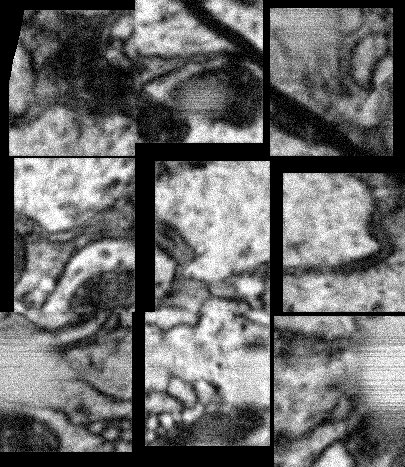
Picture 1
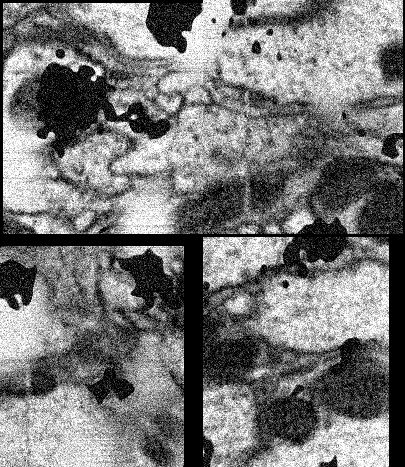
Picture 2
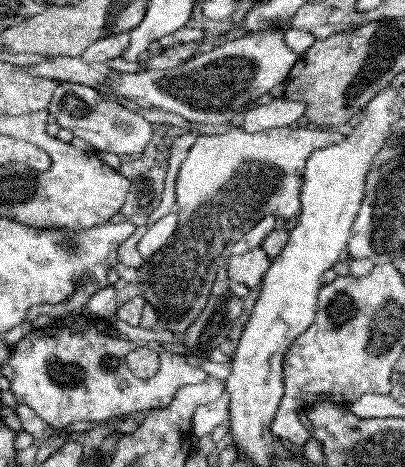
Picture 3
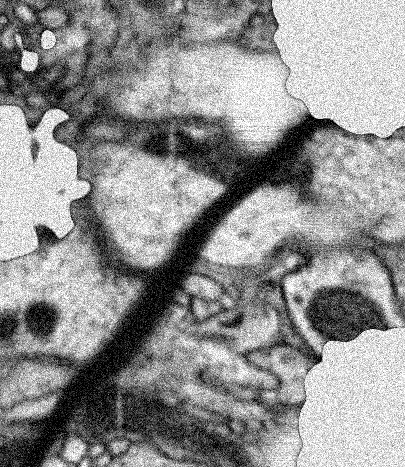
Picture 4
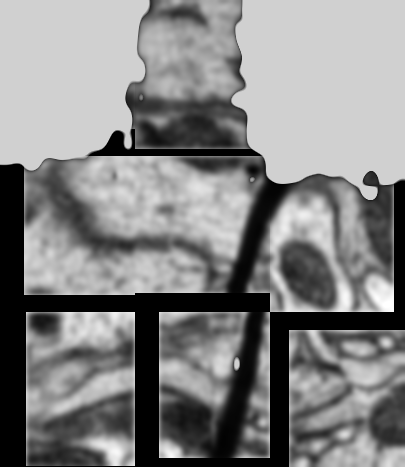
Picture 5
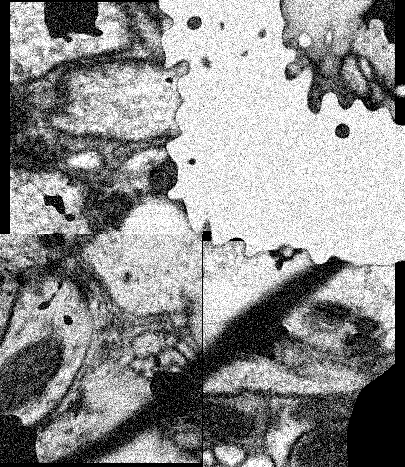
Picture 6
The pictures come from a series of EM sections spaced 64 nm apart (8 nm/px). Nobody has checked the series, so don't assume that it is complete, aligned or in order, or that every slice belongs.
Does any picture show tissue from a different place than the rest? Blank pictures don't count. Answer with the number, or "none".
3

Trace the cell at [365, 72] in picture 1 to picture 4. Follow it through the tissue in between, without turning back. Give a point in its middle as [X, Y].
[101, 24]

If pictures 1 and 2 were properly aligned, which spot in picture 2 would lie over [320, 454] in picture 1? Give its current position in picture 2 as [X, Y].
[292, 207]

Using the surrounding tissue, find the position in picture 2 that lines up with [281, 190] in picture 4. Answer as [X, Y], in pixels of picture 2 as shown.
[294, 446]

